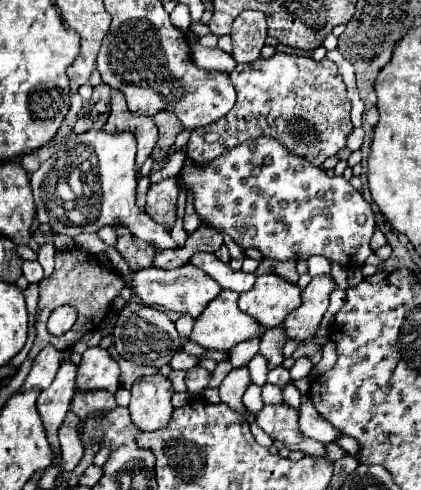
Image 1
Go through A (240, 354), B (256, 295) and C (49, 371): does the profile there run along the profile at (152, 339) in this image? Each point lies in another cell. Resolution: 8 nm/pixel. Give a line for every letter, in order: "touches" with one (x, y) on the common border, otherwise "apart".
A: apart
B: apart
C: apart

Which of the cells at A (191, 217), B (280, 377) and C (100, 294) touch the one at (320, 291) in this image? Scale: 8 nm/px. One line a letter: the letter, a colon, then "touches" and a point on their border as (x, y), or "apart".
A: apart
B: apart
C: apart

